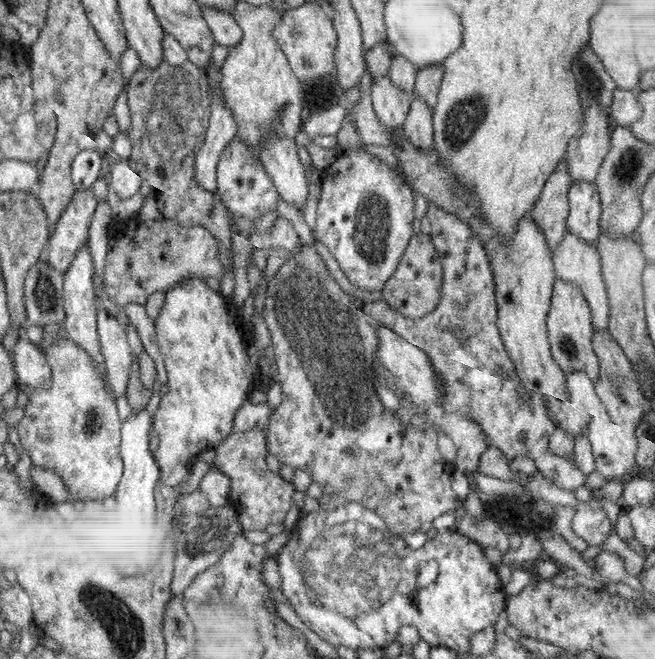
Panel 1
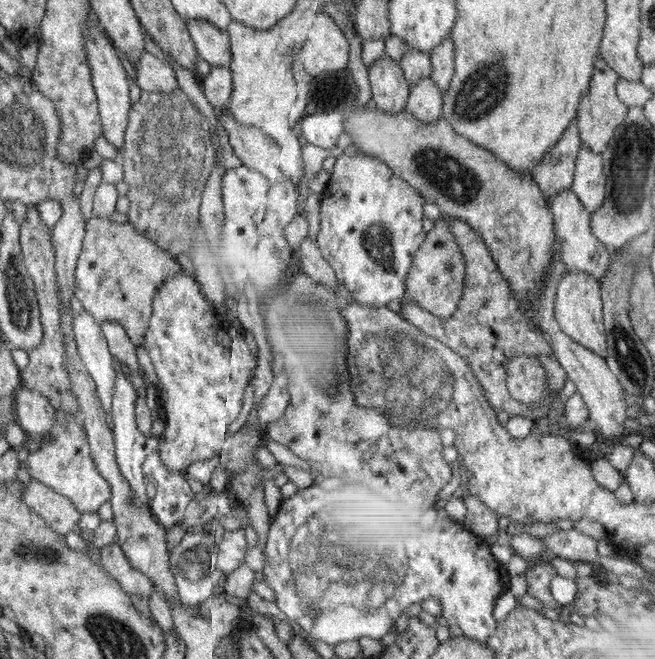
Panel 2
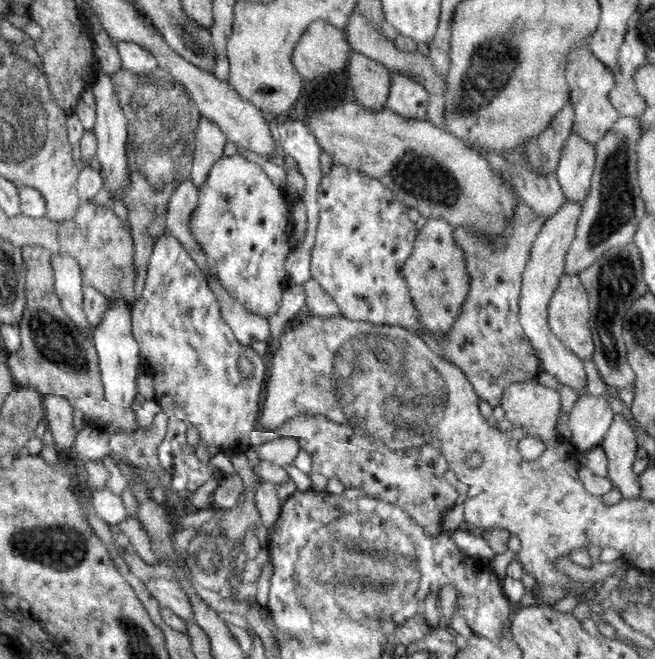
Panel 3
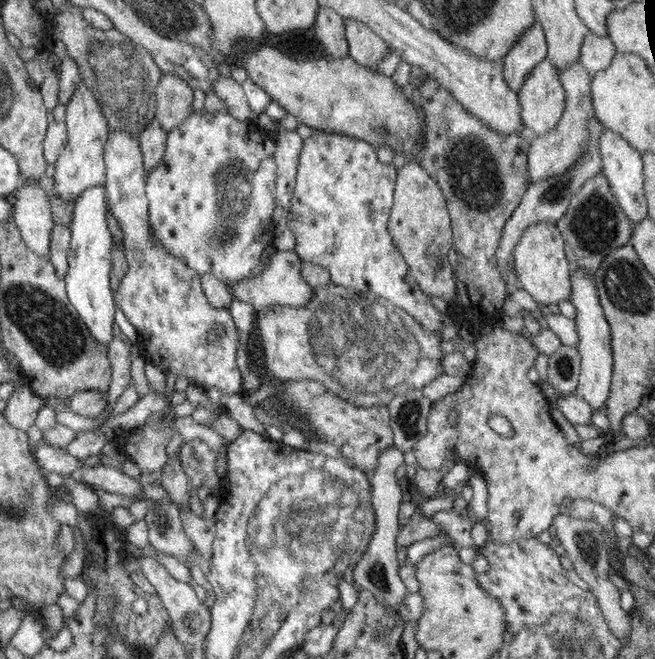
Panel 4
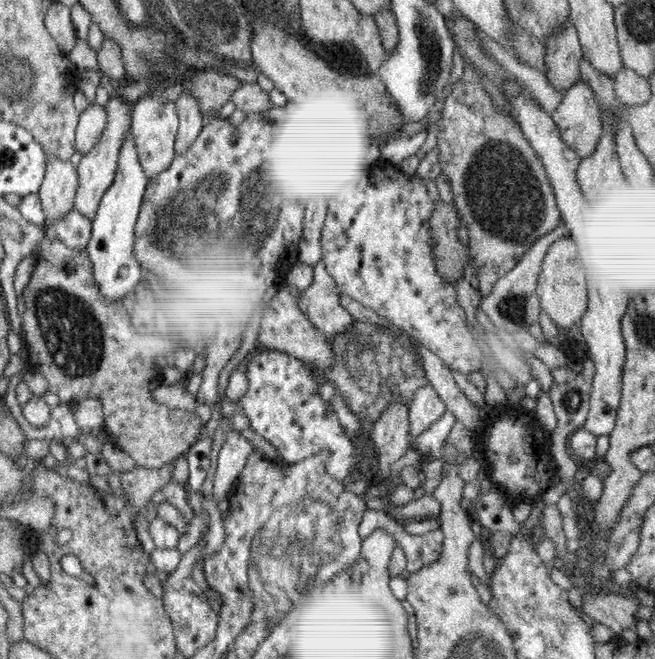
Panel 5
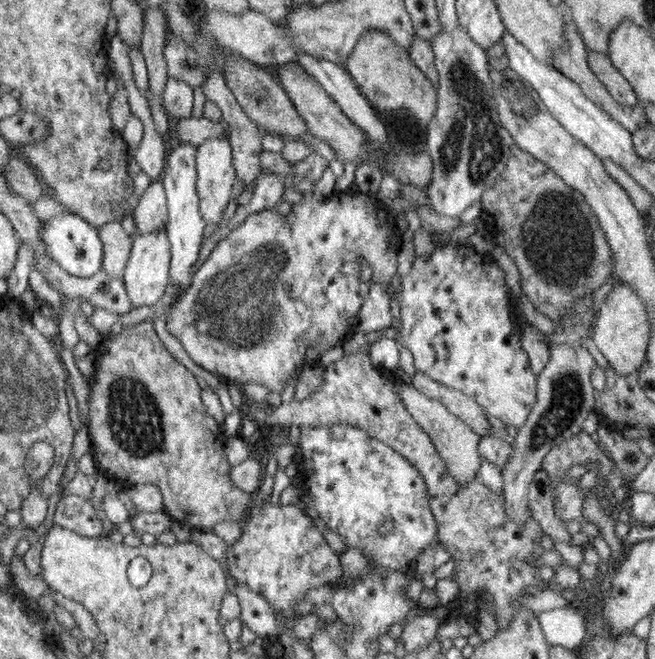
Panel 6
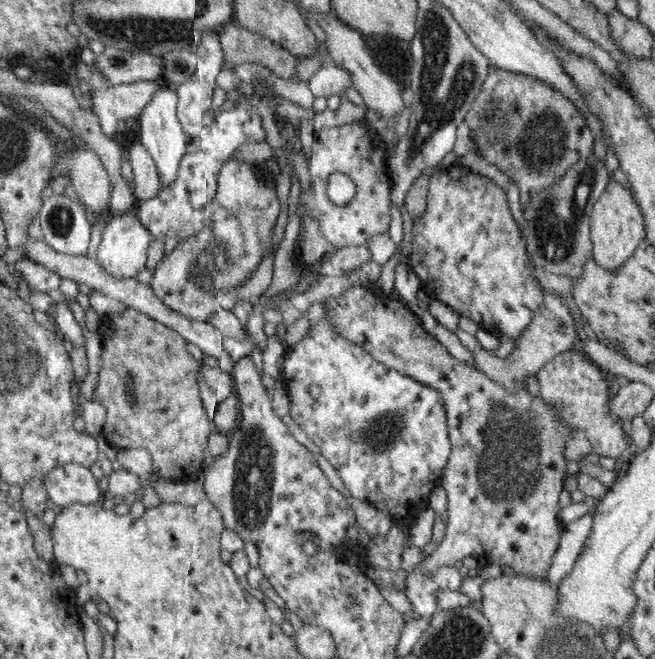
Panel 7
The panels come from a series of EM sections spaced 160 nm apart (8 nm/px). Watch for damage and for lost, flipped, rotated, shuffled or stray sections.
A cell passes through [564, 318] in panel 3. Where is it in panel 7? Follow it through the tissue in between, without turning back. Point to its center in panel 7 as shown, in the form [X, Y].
[617, 225]

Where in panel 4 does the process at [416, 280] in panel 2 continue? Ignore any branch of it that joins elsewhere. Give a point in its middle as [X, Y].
[419, 223]

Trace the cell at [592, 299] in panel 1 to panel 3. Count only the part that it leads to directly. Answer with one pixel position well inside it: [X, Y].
[542, 192]

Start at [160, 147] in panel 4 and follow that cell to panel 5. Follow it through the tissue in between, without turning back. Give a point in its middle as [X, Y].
[190, 116]

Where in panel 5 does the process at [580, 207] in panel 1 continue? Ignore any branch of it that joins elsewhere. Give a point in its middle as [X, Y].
[579, 119]

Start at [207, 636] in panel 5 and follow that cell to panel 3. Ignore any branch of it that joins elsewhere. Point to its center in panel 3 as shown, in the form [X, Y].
[168, 594]

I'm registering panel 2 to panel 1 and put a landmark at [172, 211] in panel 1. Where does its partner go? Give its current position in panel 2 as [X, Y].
[151, 233]

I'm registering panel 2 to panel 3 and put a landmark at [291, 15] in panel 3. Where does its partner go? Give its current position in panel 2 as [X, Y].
[302, 30]

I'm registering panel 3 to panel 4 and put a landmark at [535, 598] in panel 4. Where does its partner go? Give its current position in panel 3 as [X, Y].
[577, 654]

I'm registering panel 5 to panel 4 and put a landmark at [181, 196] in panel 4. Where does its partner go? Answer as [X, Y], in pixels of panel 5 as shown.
[206, 200]

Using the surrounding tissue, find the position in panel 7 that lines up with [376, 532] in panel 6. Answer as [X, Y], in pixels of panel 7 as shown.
[376, 460]

